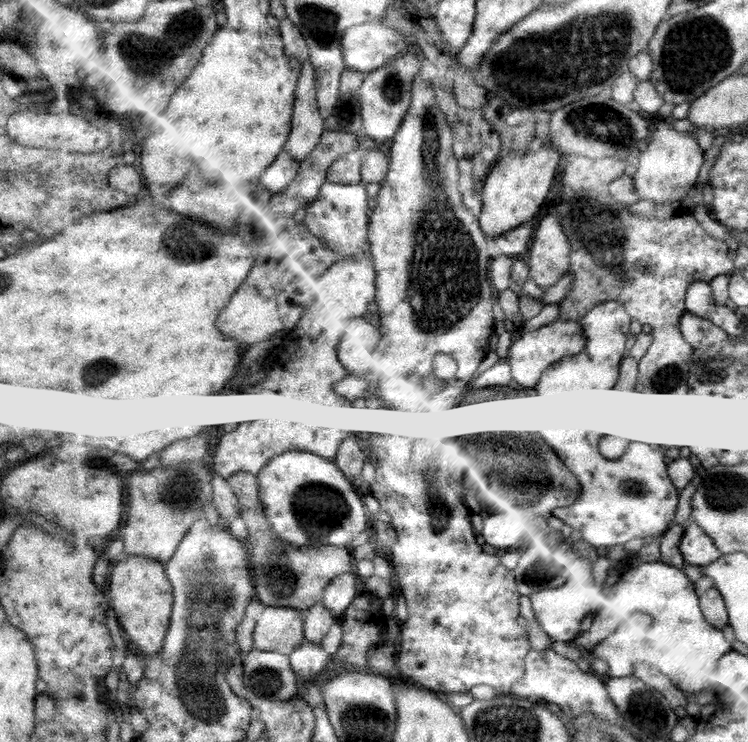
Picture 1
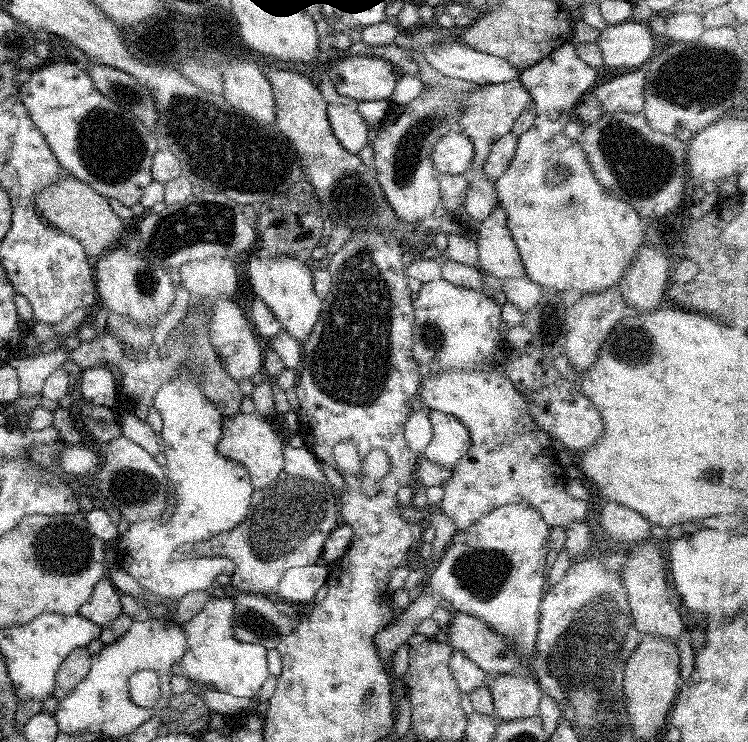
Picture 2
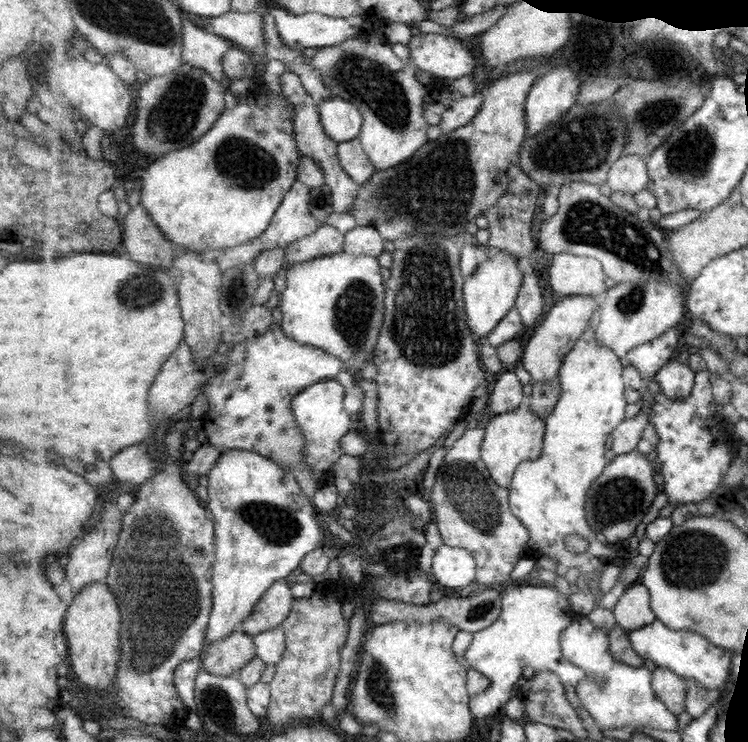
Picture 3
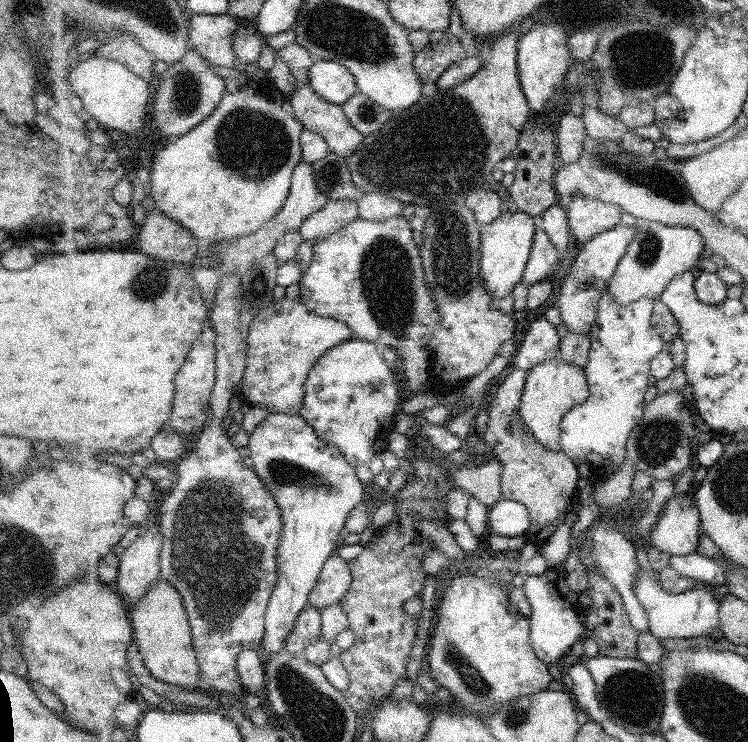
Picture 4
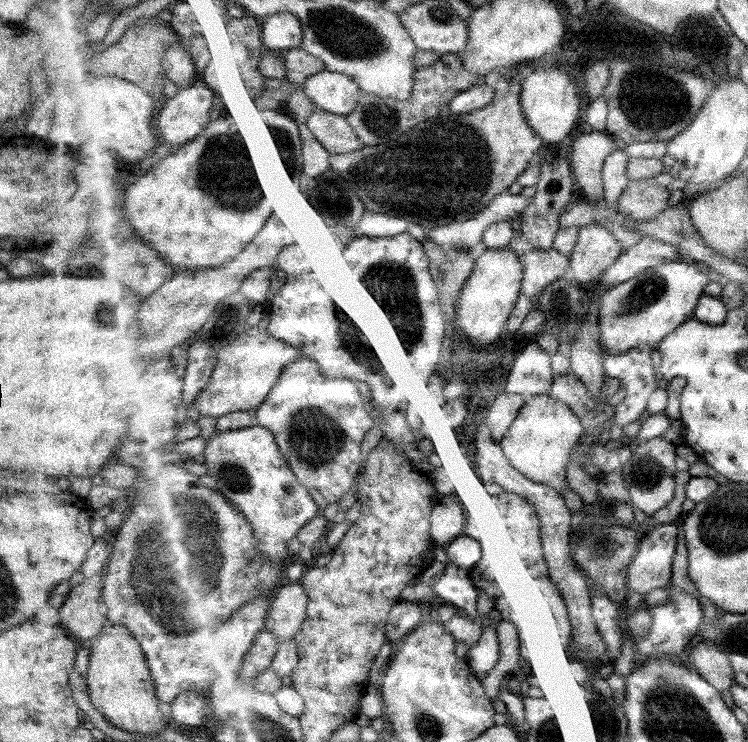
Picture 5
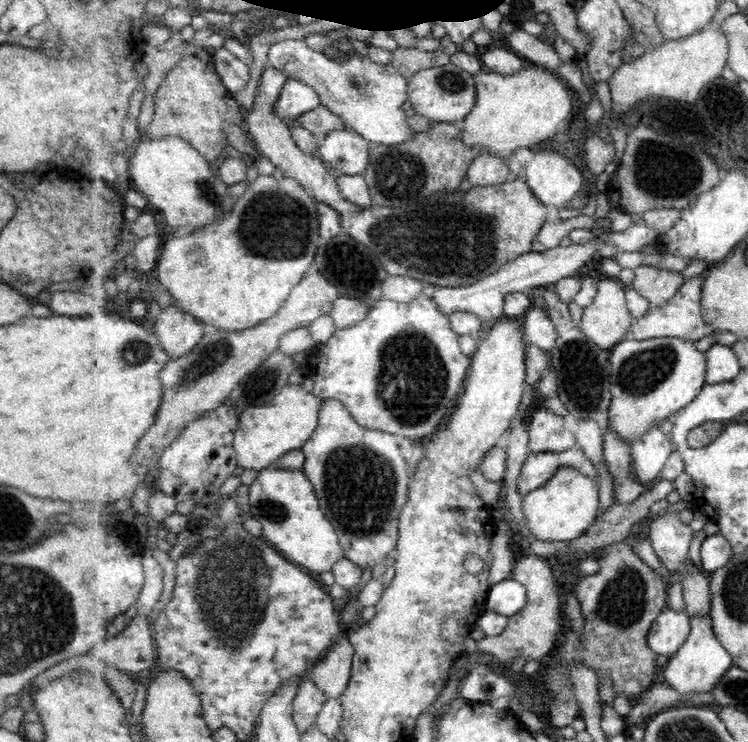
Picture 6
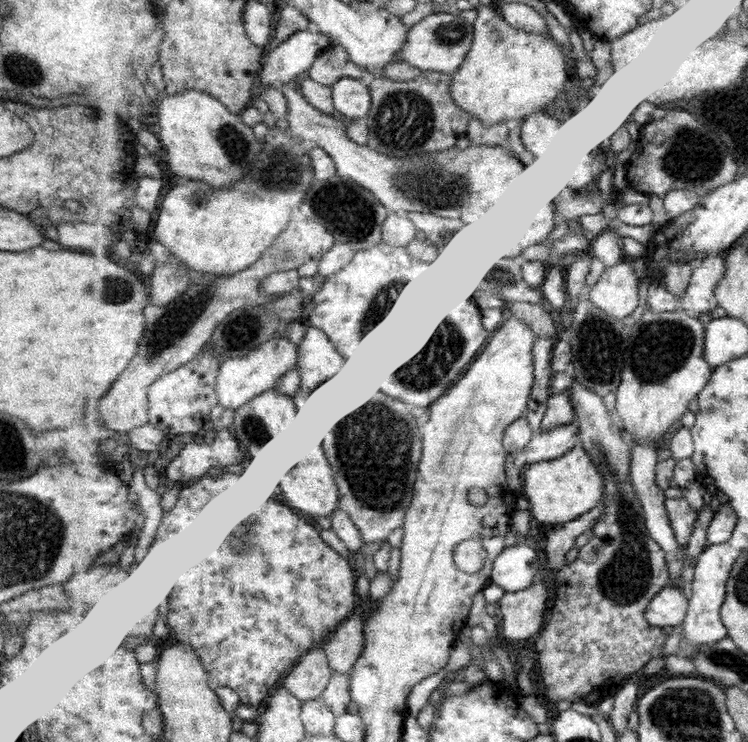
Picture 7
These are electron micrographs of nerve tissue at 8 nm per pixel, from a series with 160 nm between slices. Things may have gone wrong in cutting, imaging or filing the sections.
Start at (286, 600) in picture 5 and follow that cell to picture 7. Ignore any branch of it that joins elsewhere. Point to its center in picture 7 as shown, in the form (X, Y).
(344, 649)

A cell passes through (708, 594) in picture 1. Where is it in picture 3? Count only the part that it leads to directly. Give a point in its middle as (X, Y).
(670, 688)

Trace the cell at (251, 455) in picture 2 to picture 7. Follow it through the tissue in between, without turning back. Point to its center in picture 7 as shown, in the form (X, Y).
(561, 491)

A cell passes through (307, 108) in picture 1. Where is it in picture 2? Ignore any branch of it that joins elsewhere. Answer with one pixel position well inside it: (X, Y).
(495, 253)

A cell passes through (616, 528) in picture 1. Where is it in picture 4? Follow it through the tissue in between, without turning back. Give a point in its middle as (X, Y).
(596, 435)

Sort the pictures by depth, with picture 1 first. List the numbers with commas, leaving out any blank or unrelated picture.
1, 2, 3, 4, 5, 6, 7

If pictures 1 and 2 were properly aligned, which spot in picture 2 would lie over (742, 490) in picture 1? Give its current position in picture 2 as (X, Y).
(46, 541)

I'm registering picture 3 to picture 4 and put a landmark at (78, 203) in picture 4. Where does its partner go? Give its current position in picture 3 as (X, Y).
(61, 212)

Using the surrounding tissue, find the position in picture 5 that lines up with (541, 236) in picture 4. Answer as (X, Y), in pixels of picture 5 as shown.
(548, 258)

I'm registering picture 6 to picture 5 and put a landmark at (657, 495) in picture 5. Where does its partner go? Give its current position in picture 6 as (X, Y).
(679, 553)

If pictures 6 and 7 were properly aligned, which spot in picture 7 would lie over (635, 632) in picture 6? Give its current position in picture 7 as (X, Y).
(641, 605)

